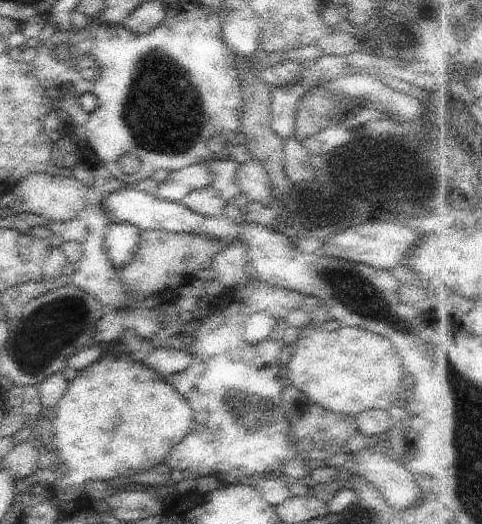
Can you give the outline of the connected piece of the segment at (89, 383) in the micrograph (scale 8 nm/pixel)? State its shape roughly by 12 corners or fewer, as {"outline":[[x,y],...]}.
{"outline":[[133,354],[69,382],[52,421],[59,483],[165,462],[191,405]]}

